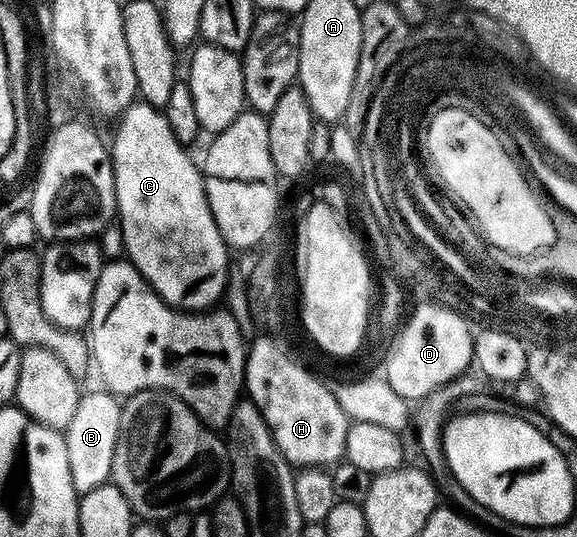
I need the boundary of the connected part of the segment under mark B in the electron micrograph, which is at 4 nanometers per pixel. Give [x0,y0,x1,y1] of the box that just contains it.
[65,389,122,496]

